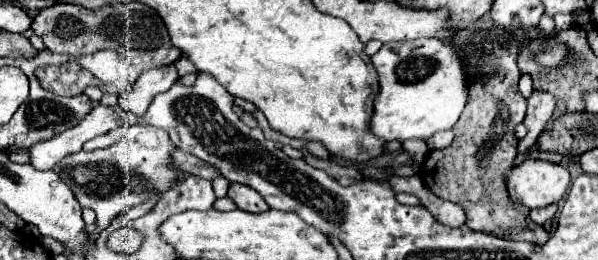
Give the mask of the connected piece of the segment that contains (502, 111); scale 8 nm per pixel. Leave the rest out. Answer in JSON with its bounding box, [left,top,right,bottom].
[420,16,548,244]

